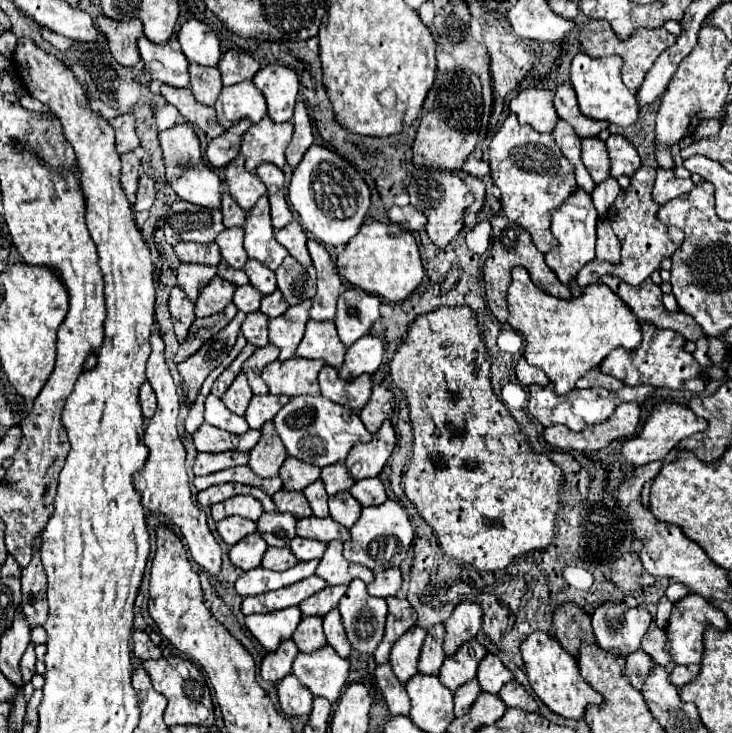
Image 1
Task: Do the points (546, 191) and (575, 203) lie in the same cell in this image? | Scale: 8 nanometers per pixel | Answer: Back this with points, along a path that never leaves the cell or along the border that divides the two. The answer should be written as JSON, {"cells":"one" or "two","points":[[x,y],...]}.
{"cells":"two","points":[[545,255],[558,245],[558,241],[550,230],[552,210],[563,204],[570,194],[575,193],[578,186]]}

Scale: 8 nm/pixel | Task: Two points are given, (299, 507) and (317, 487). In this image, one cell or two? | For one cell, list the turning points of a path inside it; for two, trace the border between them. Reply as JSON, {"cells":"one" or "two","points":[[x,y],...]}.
{"cells":"two","points":[[303,491],[304,496],[306,496],[308,502],[310,503],[310,508],[312,509],[313,515]]}

